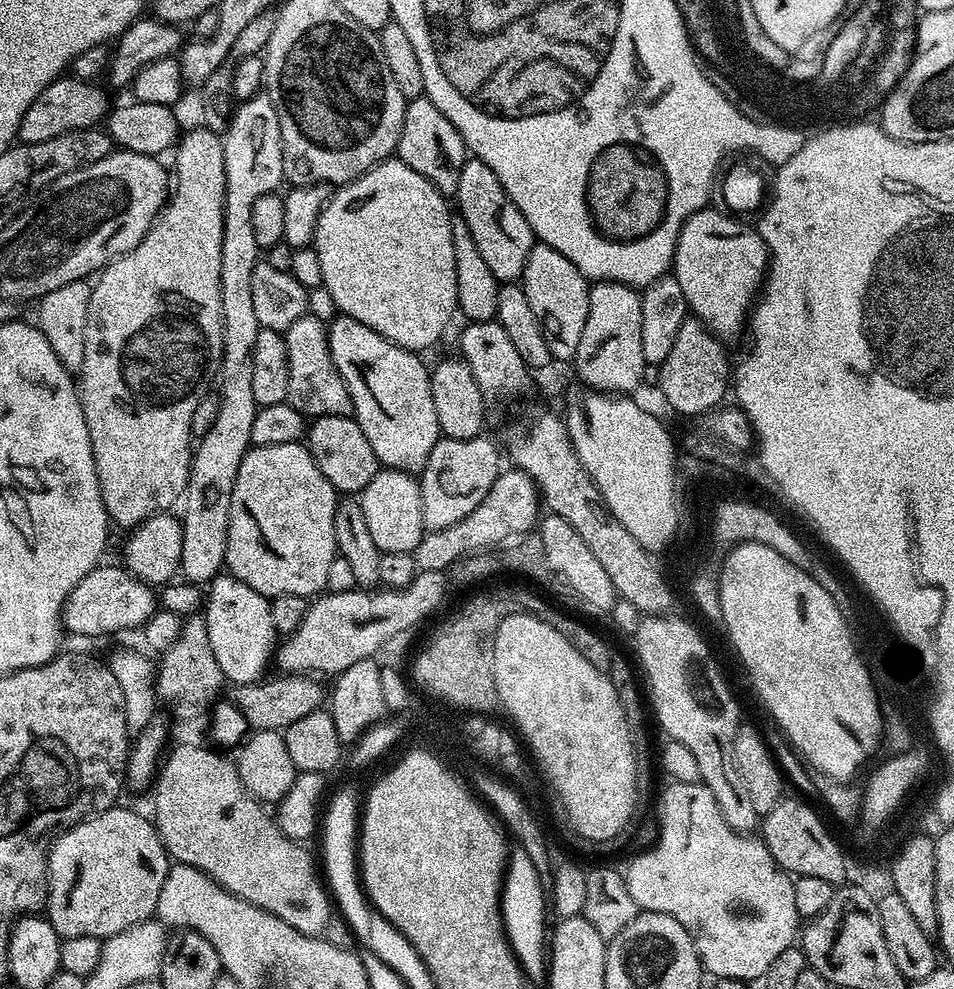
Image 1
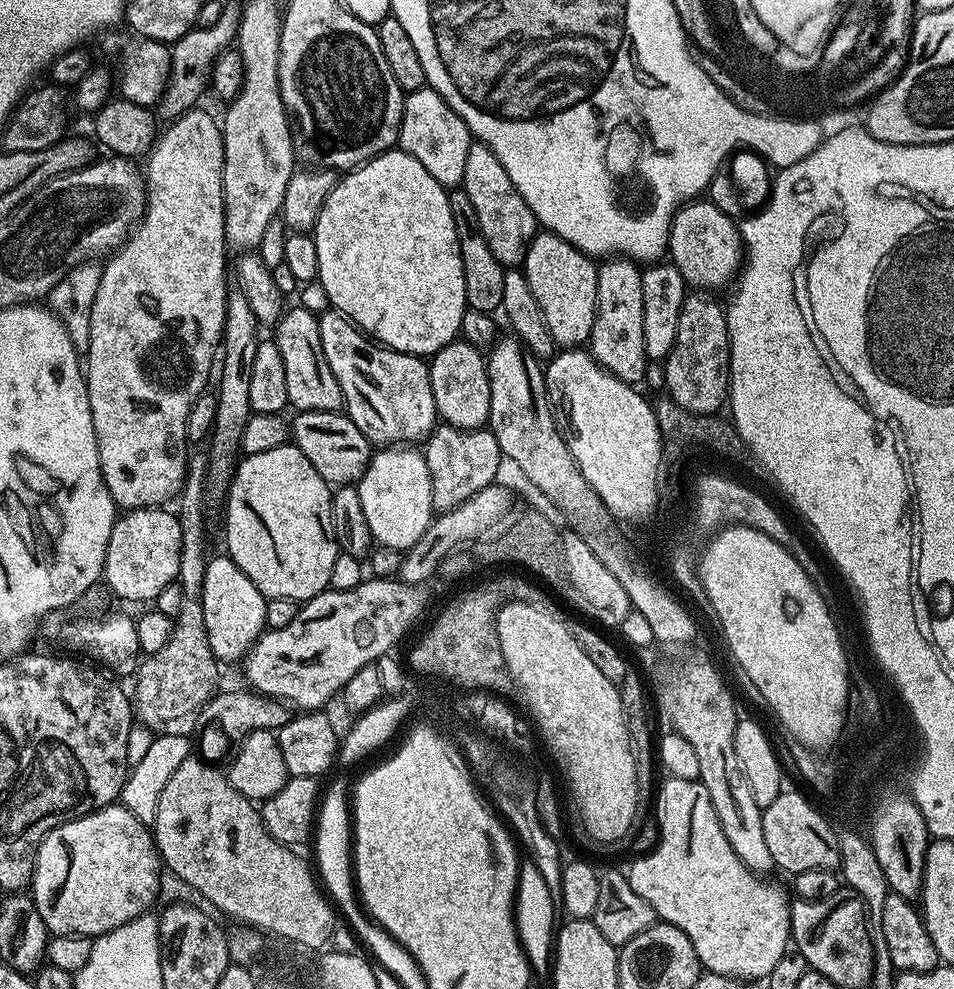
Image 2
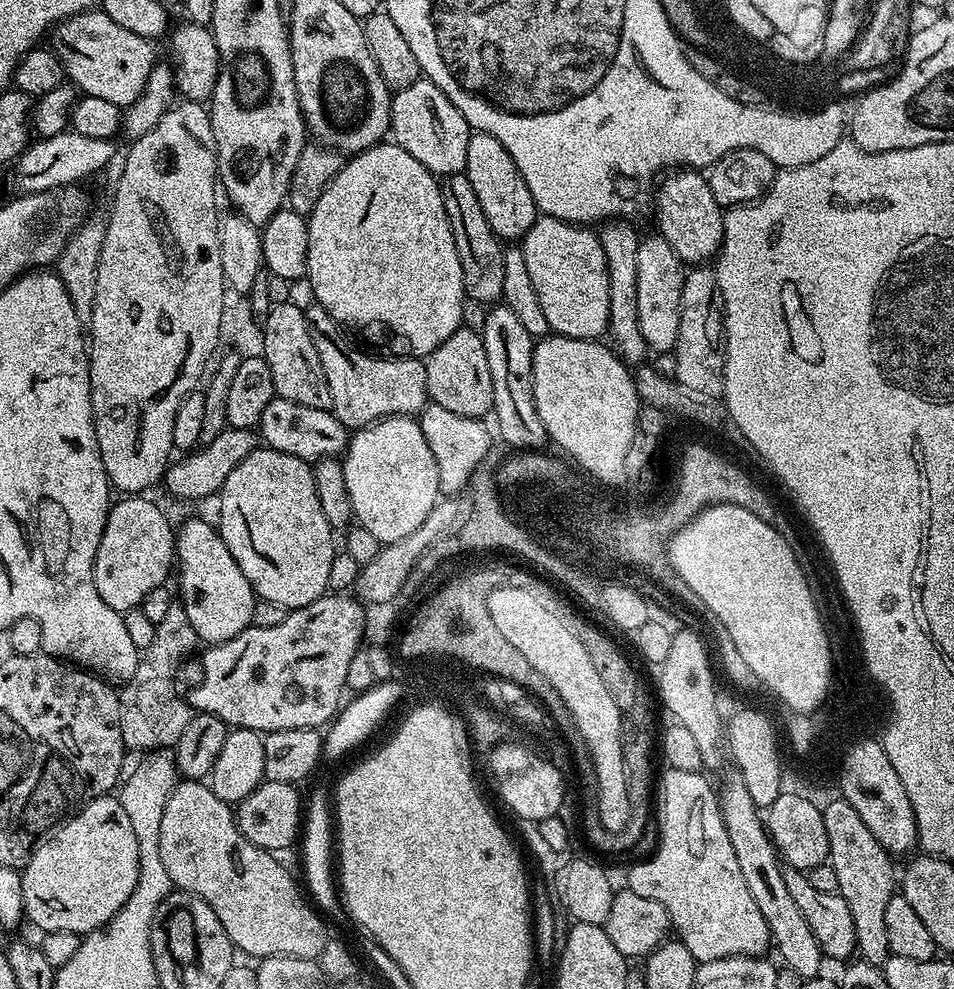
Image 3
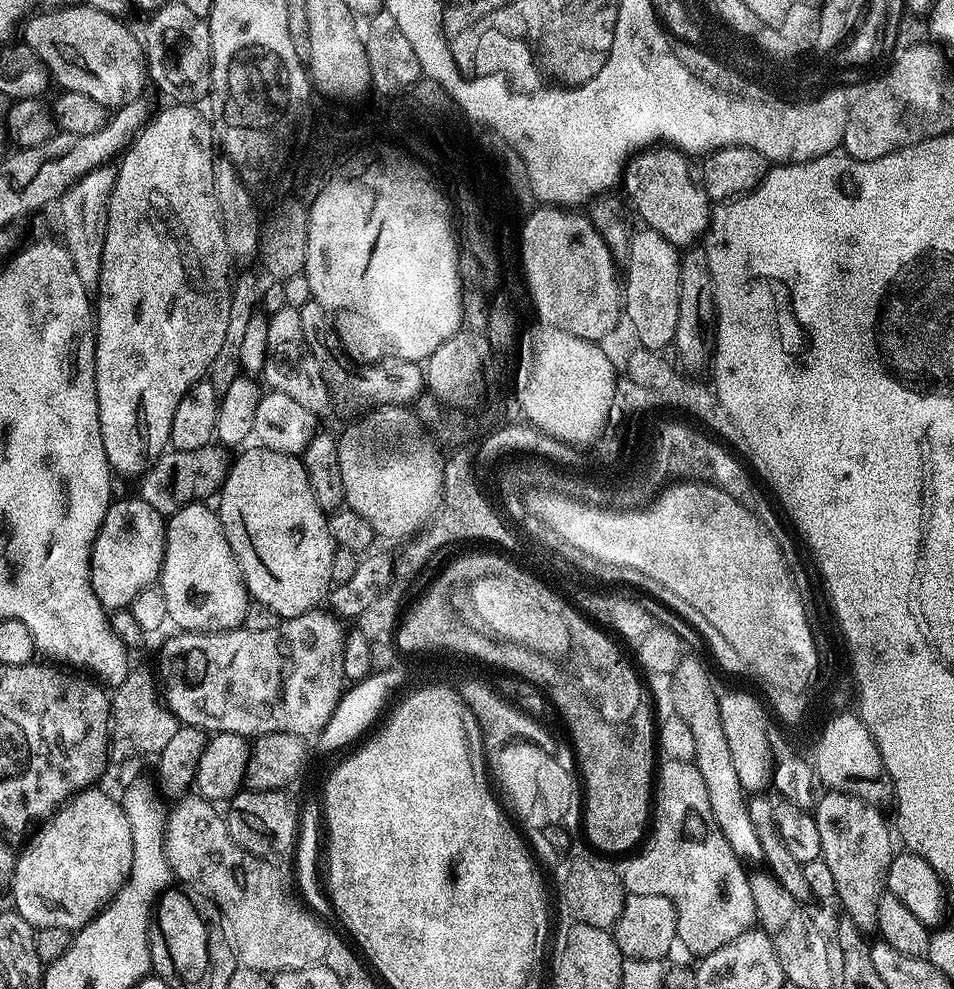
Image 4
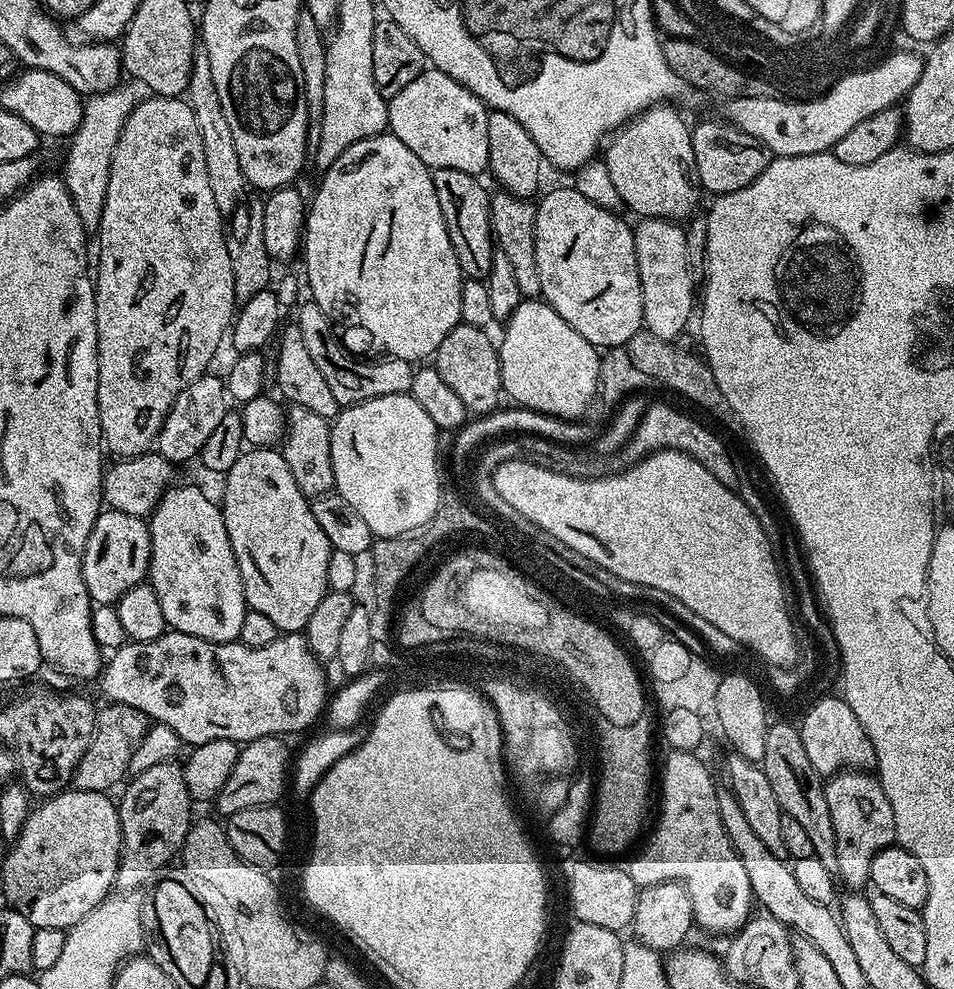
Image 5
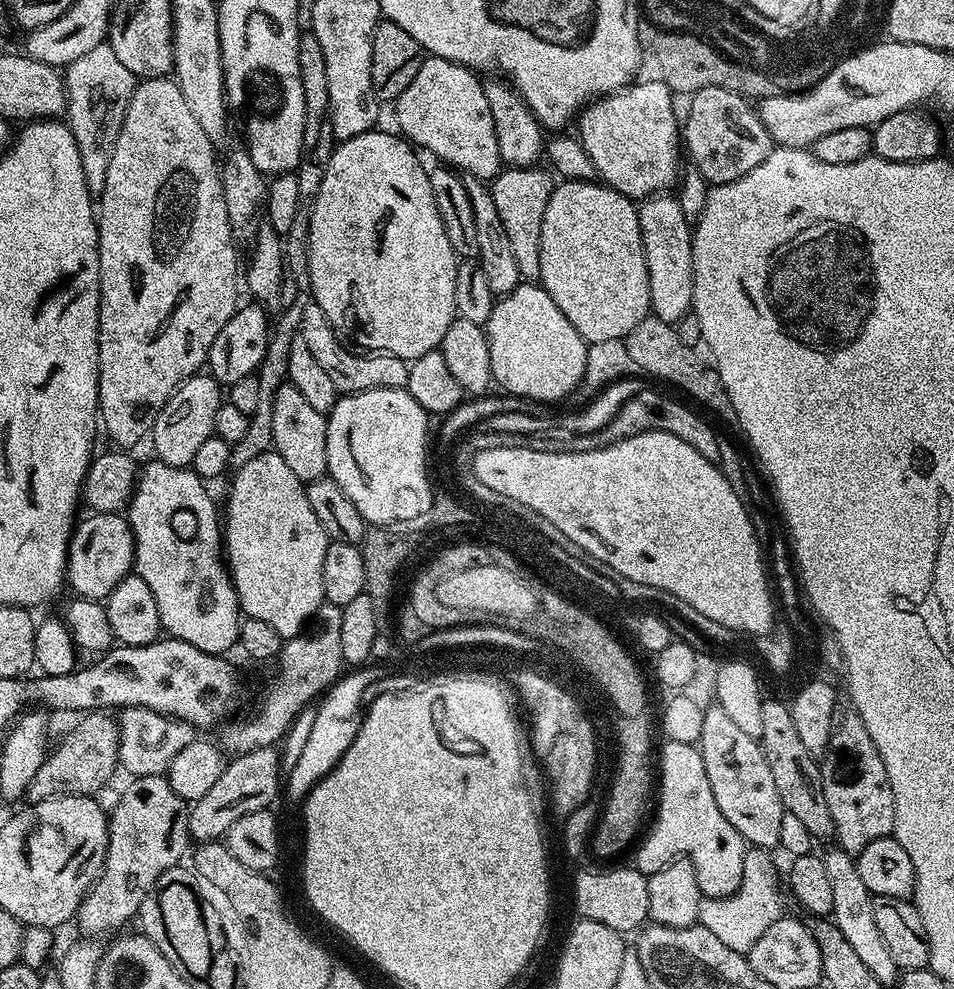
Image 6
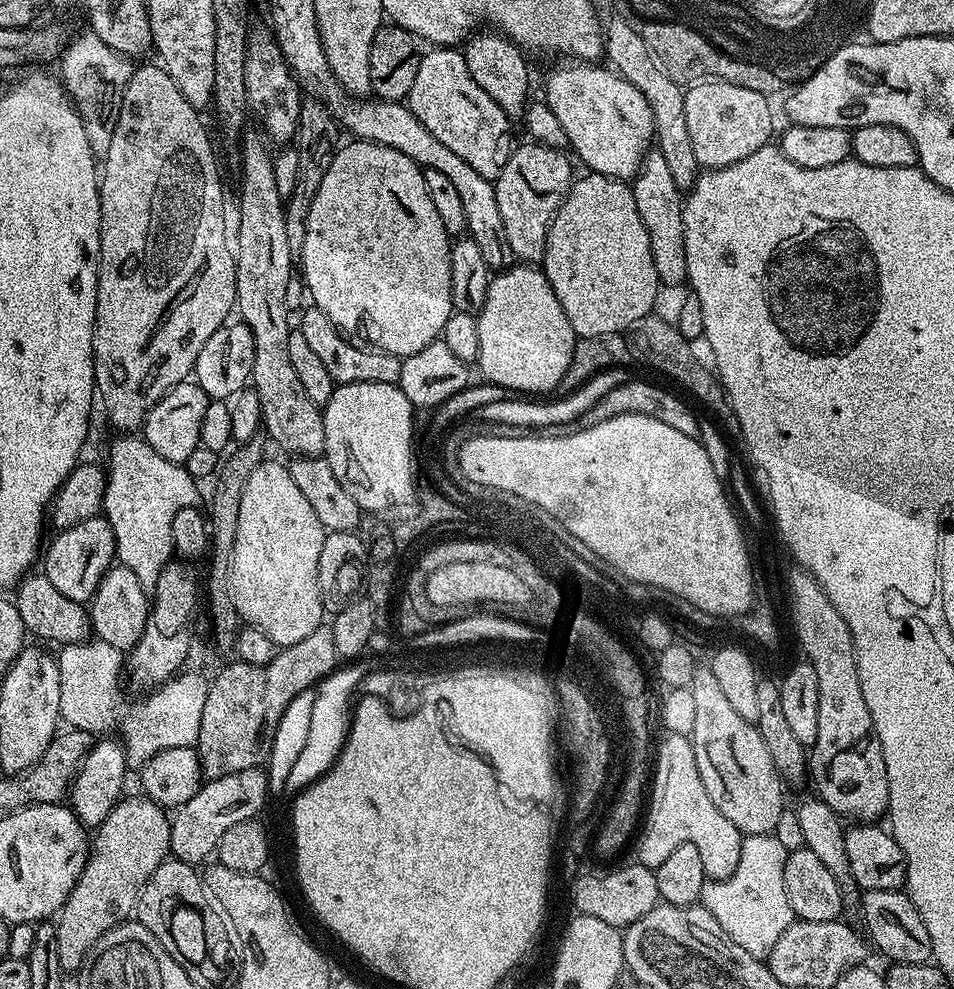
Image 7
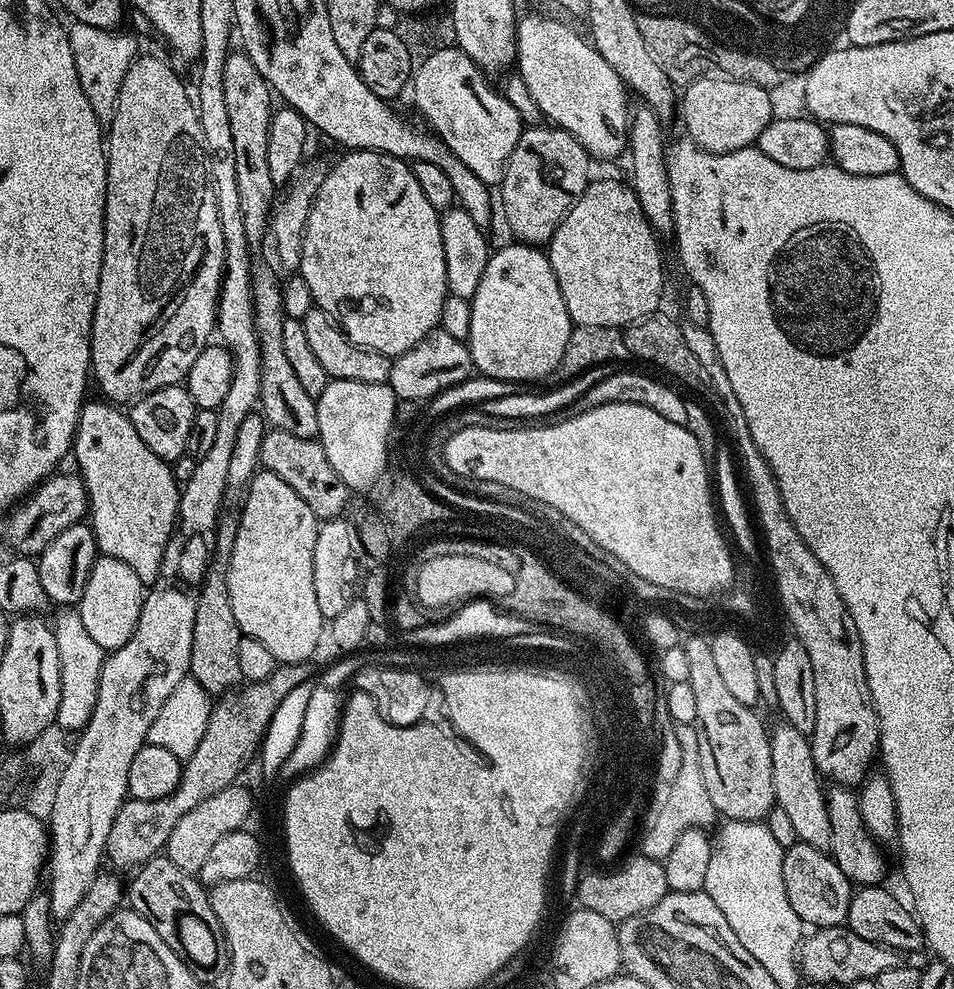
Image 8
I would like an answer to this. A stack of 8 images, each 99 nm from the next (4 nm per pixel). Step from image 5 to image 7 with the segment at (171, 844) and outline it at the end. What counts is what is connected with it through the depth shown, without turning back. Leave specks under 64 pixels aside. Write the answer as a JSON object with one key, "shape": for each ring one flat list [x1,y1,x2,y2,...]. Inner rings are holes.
{"shape":[[137,797,121,799,97,828,83,872,58,913,58,960,65,973,79,971,101,937,135,913,142,886,171,853,167,811,148,797]]}

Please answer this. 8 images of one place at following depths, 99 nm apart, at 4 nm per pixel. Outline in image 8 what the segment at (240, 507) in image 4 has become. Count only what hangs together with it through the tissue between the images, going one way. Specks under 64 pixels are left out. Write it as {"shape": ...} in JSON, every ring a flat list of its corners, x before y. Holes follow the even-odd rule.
{"shape":[[263,470,248,481,244,509,238,512,240,525,238,538,234,538,234,554,230,558,228,589,230,606,234,606,234,622,238,622,241,636,258,638,262,646,267,646,270,654,280,664,302,664,311,661,320,635,325,635,326,621,322,610,318,610,318,598,314,598,314,542,318,521,310,506,278,478]]}

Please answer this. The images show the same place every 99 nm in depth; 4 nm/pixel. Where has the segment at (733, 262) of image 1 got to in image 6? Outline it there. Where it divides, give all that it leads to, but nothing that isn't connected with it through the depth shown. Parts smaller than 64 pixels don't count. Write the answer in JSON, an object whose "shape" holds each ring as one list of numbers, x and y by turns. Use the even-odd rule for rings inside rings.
{"shape":[[653,78,645,84,633,82,627,88,613,92,611,96,601,96,589,103,579,113,578,139,581,146,590,154,590,162,594,162,597,177,608,187,621,192,633,202,639,202,647,197,664,194,668,188,677,183,681,175,680,156,682,160,682,124,676,120,676,112,672,109,674,93,664,85,663,80]]}

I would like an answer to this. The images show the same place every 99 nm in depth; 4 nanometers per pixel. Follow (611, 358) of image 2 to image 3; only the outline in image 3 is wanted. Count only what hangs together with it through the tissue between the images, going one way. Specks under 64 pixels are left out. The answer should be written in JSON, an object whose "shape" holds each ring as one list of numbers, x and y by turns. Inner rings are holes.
{"shape":[[617,218,605,223,599,229,598,235,602,250,606,254,606,270,610,278,608,332,610,337,612,336,611,343,614,345,615,351,629,365,636,366,643,361,640,359,643,358,644,352,649,351,649,346,642,338,642,330,638,330,638,246,642,236,628,224,631,223,627,219]]}

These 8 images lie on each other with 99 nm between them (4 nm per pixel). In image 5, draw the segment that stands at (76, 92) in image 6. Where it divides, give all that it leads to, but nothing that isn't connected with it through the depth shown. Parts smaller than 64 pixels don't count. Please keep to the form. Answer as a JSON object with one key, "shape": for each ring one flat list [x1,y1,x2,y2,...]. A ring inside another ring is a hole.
{"shape":[[124,82,105,92,93,92,83,101,81,124,68,144,68,157,64,160,62,179,68,187,74,210,96,212,102,218,102,206,106,206,106,186,110,182,110,162,114,158,114,146,118,146,124,123,130,118,138,103,138,95,131,83]]}

